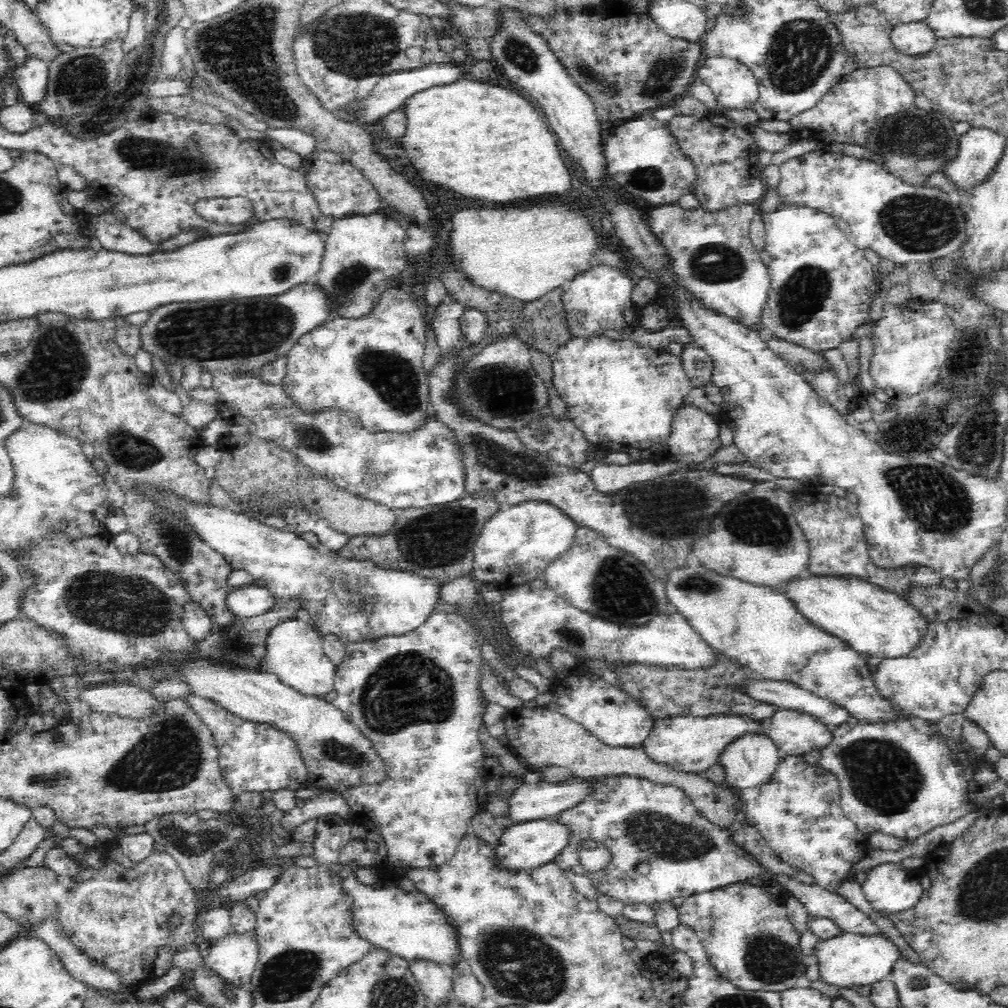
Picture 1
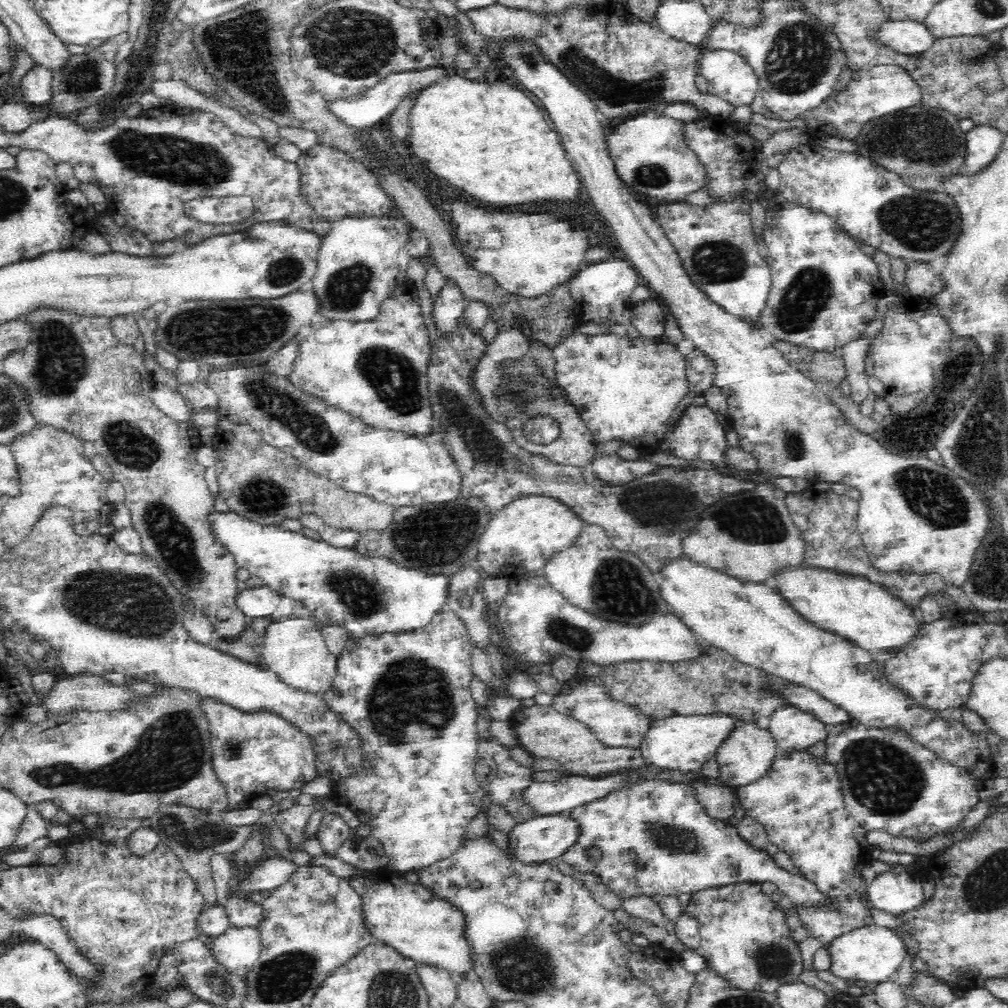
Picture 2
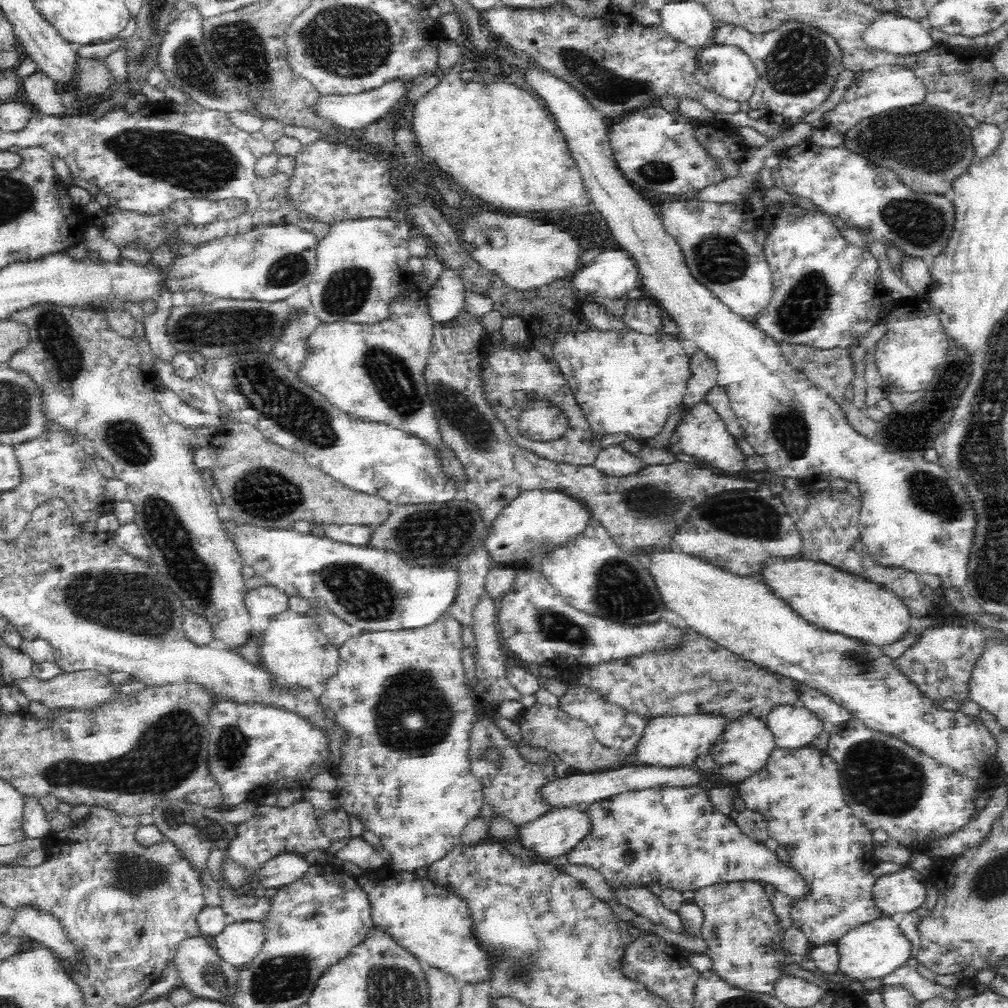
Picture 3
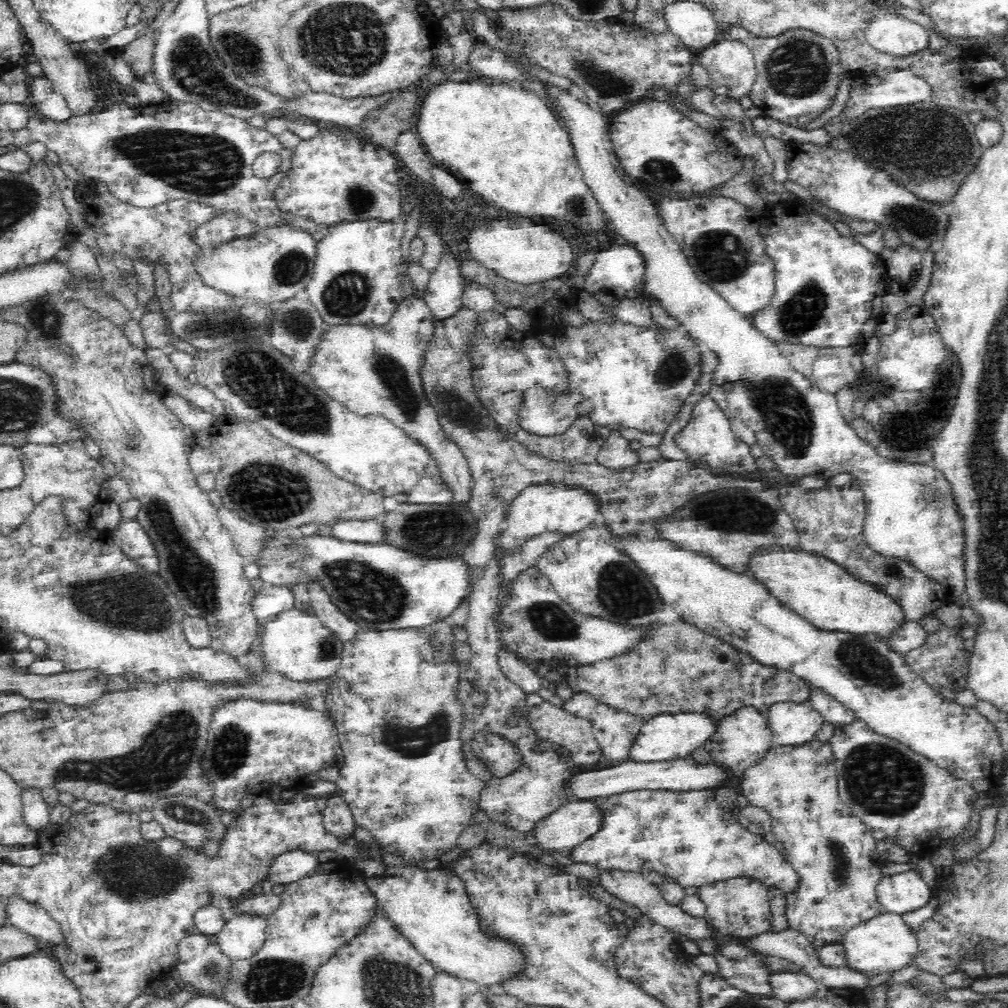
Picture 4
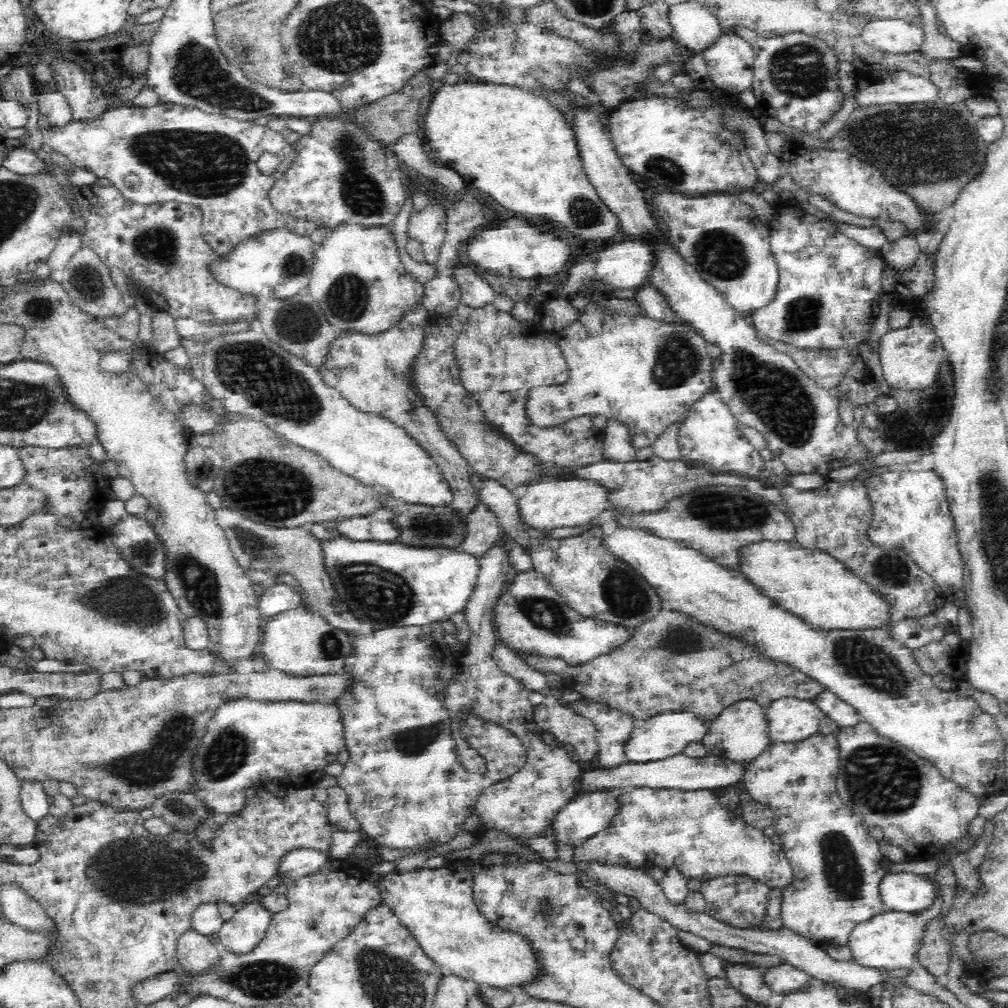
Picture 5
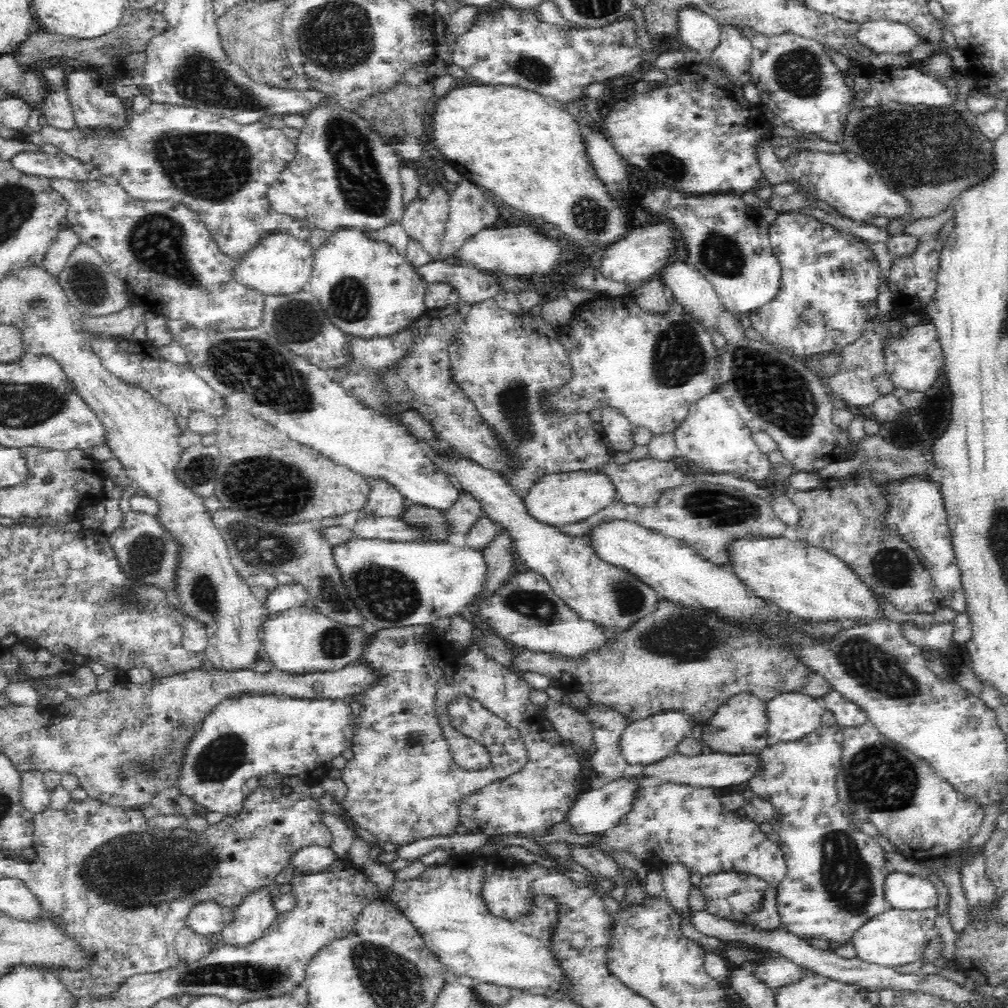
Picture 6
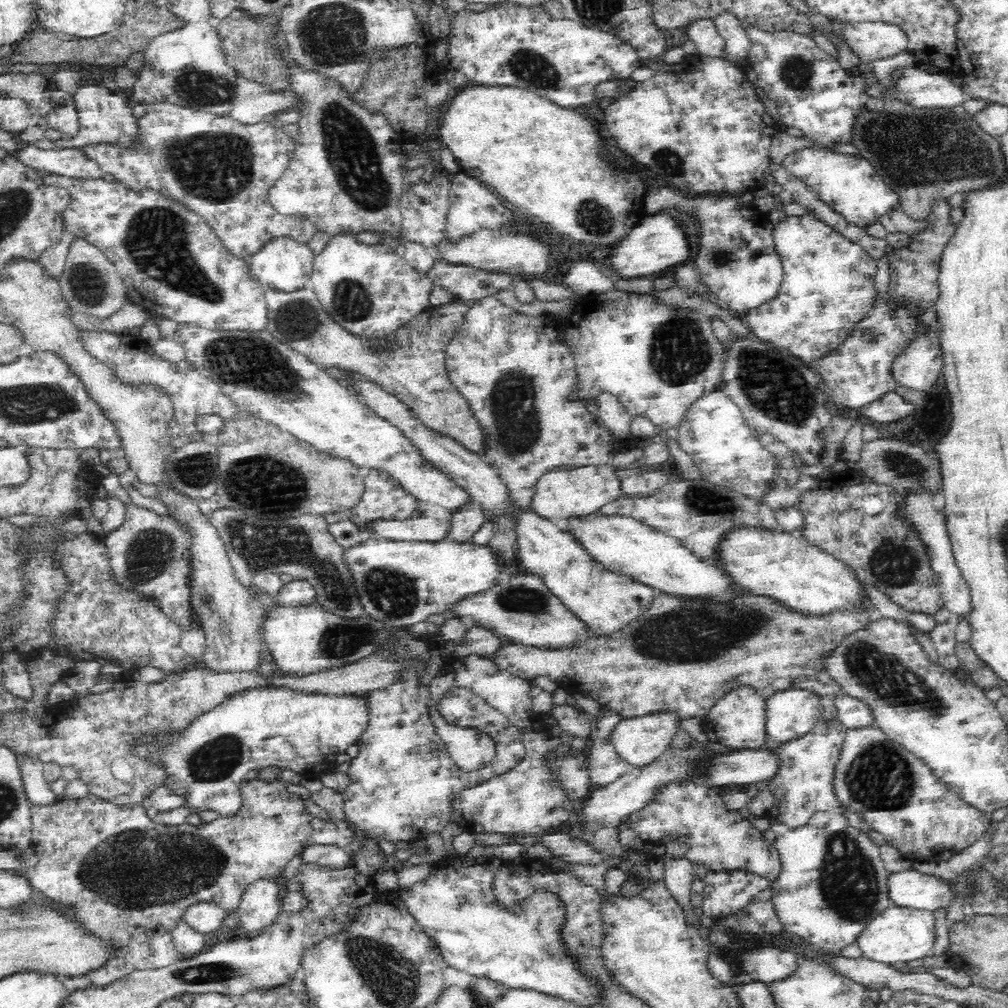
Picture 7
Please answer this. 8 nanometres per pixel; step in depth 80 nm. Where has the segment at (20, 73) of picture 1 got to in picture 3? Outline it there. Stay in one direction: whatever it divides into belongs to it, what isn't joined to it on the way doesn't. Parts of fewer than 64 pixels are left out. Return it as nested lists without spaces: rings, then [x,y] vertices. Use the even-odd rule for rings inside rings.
[[[39,71],[28,76],[23,80],[23,88],[26,92],[26,102],[36,106],[40,113],[56,118],[66,116],[64,99],[55,88],[55,82],[47,74]]]

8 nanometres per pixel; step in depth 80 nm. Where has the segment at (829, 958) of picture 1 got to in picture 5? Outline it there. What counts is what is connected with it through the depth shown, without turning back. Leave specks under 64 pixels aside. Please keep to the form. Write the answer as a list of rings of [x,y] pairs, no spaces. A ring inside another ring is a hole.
[[[942,898],[940,902],[930,908],[920,911],[888,911],[873,916],[871,920],[856,926],[848,939],[848,946],[852,949],[852,958],[864,966],[894,970],[896,968],[910,969],[918,966],[918,951],[928,924],[940,916]]]

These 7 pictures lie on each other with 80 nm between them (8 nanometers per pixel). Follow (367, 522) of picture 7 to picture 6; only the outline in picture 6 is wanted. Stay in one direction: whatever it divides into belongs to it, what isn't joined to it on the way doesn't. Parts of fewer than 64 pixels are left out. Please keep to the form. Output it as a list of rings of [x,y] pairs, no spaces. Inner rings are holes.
[[[382,477],[369,478],[369,493],[365,505],[360,513],[364,516],[401,519],[407,512],[407,498],[400,493],[400,489],[382,479]]]

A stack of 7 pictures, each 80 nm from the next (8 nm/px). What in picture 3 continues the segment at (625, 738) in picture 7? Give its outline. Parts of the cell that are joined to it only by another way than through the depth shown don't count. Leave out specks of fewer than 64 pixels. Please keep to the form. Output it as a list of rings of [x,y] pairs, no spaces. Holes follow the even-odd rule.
[[[698,712],[678,716],[648,718],[644,734],[634,747],[633,754],[639,764],[652,766],[694,765],[694,759],[715,744],[716,737],[724,730],[728,720],[724,716],[705,715]]]

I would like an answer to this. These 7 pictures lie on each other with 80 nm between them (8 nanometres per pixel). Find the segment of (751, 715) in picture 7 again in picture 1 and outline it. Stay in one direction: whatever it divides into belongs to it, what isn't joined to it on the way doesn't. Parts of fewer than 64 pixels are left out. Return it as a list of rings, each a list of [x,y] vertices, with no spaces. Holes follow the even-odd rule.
[[[745,732],[720,753],[724,778],[732,789],[750,788],[767,781],[780,760],[776,743],[764,732]]]

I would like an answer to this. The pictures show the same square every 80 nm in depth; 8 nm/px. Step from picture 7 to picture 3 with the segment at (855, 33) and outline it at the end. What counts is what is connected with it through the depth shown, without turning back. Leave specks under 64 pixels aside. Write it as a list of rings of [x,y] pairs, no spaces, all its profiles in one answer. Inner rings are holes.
[[[888,12],[880,13],[869,25],[864,32],[863,40],[879,52],[888,52],[898,56],[912,55],[919,52],[924,52],[935,42],[924,21],[912,19],[910,17],[898,16]]]

